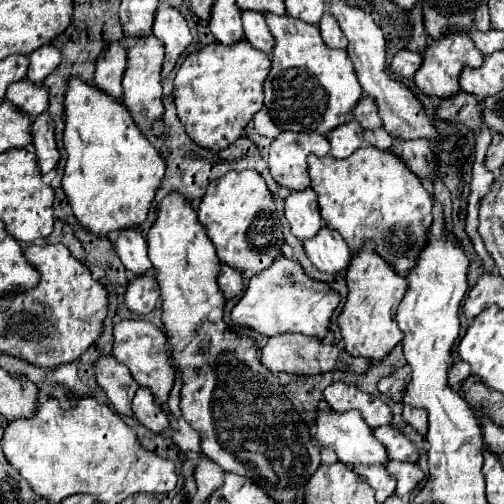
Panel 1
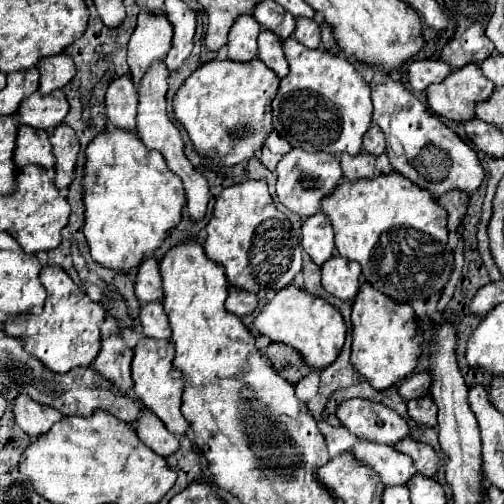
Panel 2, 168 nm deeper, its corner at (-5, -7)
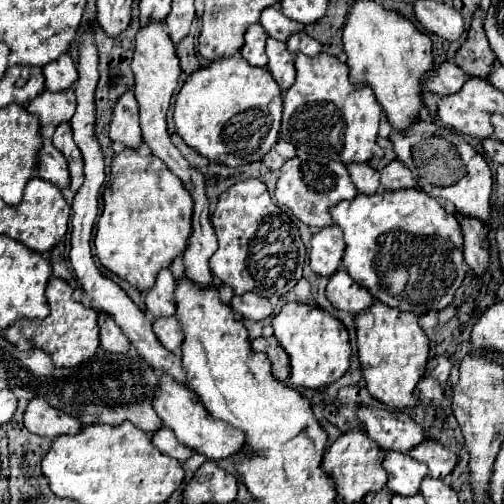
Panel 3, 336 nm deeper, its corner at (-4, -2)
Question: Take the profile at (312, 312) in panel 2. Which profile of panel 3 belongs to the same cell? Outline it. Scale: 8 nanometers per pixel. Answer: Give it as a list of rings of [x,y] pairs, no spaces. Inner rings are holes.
[[[287,302],[277,314],[273,314],[273,330],[279,344],[291,358],[291,382],[297,388],[323,388],[345,374],[349,368],[349,336],[341,320],[321,310],[319,306]]]

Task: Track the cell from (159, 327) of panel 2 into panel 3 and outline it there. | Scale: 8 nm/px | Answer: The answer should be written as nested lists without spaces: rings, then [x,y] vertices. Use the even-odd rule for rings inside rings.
[[[159,316],[159,318],[155,318],[153,320],[153,332],[167,350],[175,350],[183,342],[183,332],[181,332],[181,326],[179,326],[175,316],[167,316],[167,318]]]

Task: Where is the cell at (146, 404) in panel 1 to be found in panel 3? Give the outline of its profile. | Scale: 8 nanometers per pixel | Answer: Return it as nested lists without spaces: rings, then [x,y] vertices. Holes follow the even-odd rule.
[[[161,426],[157,432],[153,432],[151,442],[153,442],[153,446],[157,446],[159,452],[169,454],[171,458],[175,458],[179,462],[183,462],[183,460],[187,460],[191,456],[191,448],[179,444],[175,434],[171,434],[171,430],[167,426]]]

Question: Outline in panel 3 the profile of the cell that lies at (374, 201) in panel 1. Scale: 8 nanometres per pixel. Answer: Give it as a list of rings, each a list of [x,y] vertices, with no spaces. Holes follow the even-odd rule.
[[[417,188],[383,190],[375,194],[357,194],[353,200],[343,200],[331,208],[331,218],[345,232],[343,266],[357,282],[363,282],[371,294],[387,306],[403,312],[425,314],[451,304],[455,290],[463,282],[463,236],[457,218],[447,212],[433,196]]]

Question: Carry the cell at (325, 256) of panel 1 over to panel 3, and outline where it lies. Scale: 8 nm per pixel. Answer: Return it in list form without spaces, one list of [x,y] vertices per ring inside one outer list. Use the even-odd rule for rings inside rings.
[[[339,268],[329,278],[327,298],[335,308],[347,310],[351,314],[359,314],[361,310],[367,310],[373,304],[373,296],[369,294],[369,290],[357,280],[353,280],[343,268]]]

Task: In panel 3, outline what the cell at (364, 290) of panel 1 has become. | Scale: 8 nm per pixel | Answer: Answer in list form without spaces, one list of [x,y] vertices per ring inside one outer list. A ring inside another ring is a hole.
[[[375,300],[371,308],[355,316],[355,328],[361,372],[369,394],[381,400],[385,406],[393,408],[407,408],[417,404],[413,390],[425,370],[429,354],[429,338],[419,328],[417,314],[401,312]]]

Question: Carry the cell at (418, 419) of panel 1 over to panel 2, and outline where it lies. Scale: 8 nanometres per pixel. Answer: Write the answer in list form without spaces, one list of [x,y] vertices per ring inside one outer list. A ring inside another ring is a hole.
[[[430,395],[418,397],[418,399],[410,399],[408,401],[408,415],[426,427],[436,427],[436,405],[432,403]]]

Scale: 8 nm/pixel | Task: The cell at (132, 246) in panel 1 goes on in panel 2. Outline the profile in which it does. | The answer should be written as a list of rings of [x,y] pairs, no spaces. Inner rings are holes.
[[[144,259],[144,263],[138,267],[136,297],[138,297],[140,303],[150,303],[150,301],[162,301],[164,299],[158,261]]]

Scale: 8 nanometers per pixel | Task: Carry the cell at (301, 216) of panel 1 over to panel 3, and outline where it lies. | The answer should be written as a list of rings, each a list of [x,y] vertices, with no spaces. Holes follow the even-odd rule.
[[[337,224],[321,228],[311,236],[311,252],[309,252],[311,270],[321,276],[331,276],[341,266],[343,250],[345,250],[343,230]]]

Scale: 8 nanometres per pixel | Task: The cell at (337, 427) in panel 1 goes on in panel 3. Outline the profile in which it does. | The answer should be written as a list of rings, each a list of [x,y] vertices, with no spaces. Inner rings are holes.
[[[387,452],[383,460],[383,468],[387,470],[389,482],[387,488],[397,494],[417,494],[419,482],[427,476],[427,466],[413,460],[403,452]]]

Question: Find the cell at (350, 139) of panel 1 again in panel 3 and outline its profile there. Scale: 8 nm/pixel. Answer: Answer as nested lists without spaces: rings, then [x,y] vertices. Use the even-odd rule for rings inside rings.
[[[359,162],[347,164],[347,170],[349,170],[351,180],[353,180],[353,184],[357,186],[359,192],[377,192],[377,188],[379,188],[379,172],[375,168],[371,168],[367,162],[363,162],[363,164],[359,164]]]

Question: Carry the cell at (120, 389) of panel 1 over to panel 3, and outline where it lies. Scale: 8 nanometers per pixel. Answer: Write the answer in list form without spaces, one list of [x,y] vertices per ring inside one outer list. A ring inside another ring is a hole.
[[[99,312],[99,338],[101,338],[101,348],[109,354],[127,354],[129,352],[129,342],[121,328],[113,322],[109,314]]]

